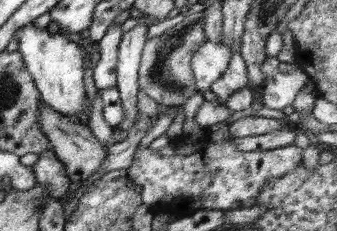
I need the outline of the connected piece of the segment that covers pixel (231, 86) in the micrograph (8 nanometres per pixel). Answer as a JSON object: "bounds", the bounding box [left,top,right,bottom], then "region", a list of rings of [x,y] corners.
{"bounds":[210,51,247,105],"region":[[[237,51],[231,52],[231,61],[225,73],[213,82],[210,90],[222,105],[229,101],[231,94],[247,87],[246,65]]]}

